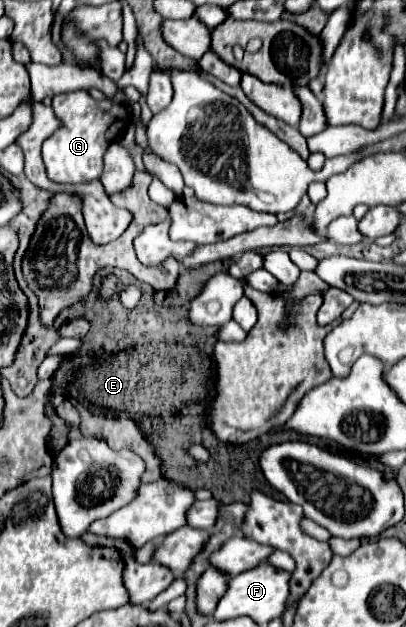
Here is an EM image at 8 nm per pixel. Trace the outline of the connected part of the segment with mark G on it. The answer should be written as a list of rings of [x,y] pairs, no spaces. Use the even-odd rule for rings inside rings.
[[[85,90],[61,93],[52,98],[59,129],[43,143],[45,173],[53,183],[89,183],[101,173],[101,155],[129,123],[129,111],[115,101],[95,101]]]

